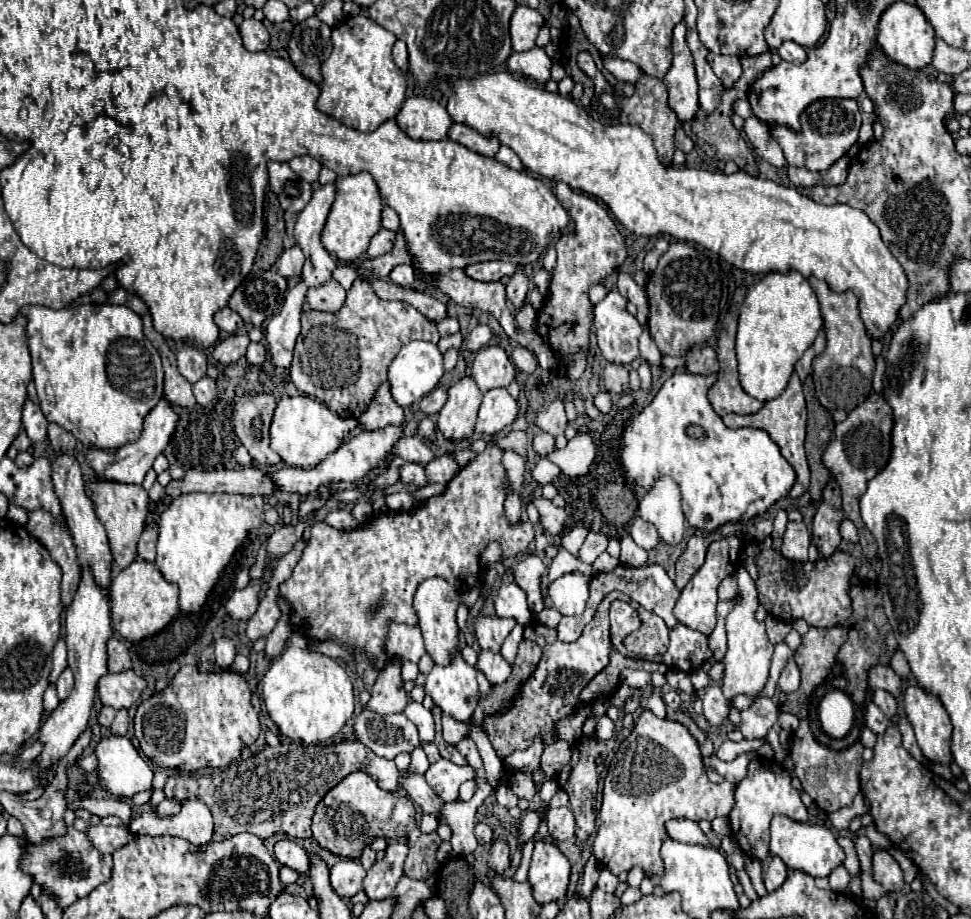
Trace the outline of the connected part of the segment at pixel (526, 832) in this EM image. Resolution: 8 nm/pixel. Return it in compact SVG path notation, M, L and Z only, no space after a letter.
M526 813L524 821L522 821L522 829L520 829L520 835L518 835L518 845L524 847L538 831L538 825L540 825L540 819L538 819L538 813Z

